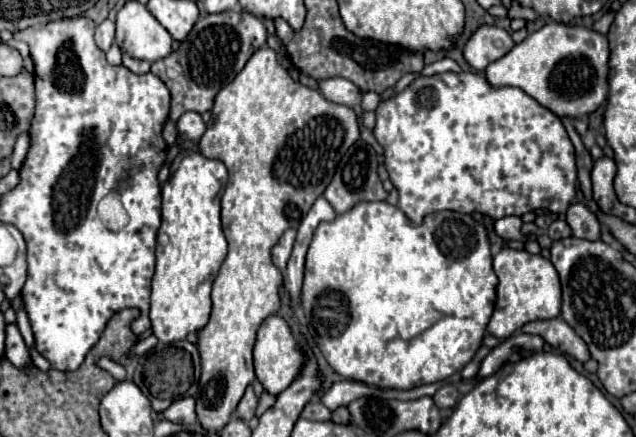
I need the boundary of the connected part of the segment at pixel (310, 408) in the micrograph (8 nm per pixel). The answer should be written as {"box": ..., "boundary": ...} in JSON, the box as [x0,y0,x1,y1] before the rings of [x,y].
{"box":[301,401,331,421],"boundary":[[[311,401],[301,411],[301,417],[303,419],[313,419],[313,421],[329,421],[331,419],[331,411],[321,401]]]}

